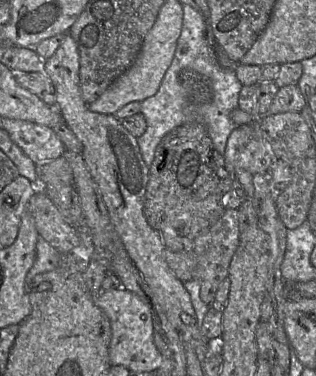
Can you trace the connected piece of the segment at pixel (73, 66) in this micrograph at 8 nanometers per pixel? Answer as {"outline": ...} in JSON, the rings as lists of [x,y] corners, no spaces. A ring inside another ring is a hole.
{"outline":[[[65,33],[65,35],[61,46],[45,63],[45,73],[51,79],[56,89],[56,106],[60,110],[67,126],[81,141],[83,145],[82,156],[91,176],[99,186],[113,226],[120,236],[129,257],[148,285],[153,297],[164,311],[171,325],[179,333],[180,338],[190,336],[198,342],[207,342],[207,349],[210,352],[209,340],[203,336],[199,329],[190,294],[186,290],[184,283],[174,275],[168,266],[162,234],[153,229],[145,217],[145,196],[150,168],[143,159],[138,140],[123,126],[122,120],[117,119],[114,115],[100,114],[89,110],[88,104],[84,101],[81,94],[80,57],[77,44],[70,34]]]}

